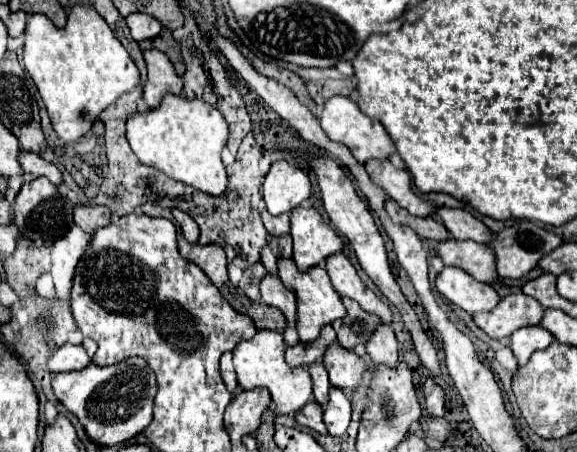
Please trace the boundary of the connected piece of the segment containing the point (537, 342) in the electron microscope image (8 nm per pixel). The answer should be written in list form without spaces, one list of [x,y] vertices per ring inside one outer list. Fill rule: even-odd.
[[[540,325],[536,327],[524,327],[518,329],[510,335],[510,349],[518,361],[518,367],[522,367],[524,363],[528,363],[530,355],[538,349],[546,349],[550,343],[554,341],[552,333],[548,333],[546,329],[542,329]]]

